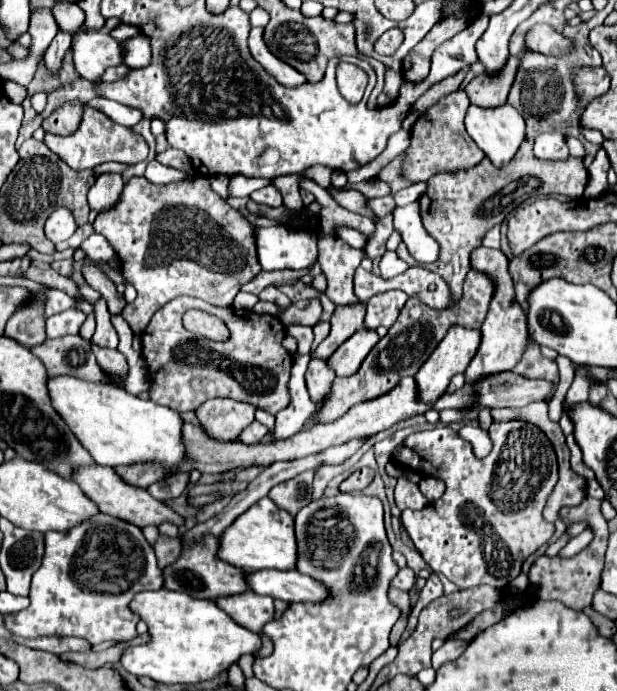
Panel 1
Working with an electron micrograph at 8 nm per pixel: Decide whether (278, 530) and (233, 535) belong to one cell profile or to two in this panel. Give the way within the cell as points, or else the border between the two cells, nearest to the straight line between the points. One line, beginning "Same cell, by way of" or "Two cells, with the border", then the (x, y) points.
Same cell, by way of (256, 540)

